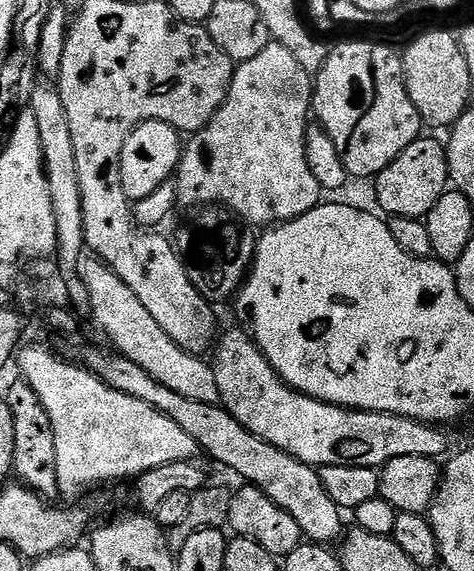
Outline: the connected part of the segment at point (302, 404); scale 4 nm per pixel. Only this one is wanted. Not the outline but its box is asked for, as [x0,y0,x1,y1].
[210,330,448,467]

